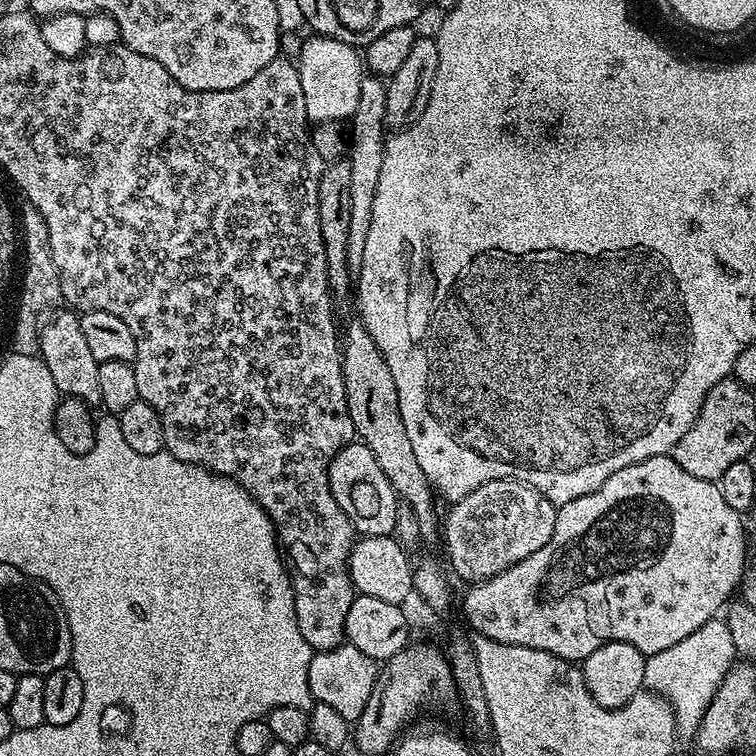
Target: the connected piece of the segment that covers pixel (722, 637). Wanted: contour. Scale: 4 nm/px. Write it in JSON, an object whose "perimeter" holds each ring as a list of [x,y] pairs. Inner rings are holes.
{"perimeter":[[[720,618],[707,620],[689,637],[682,638],[682,642],[670,646],[670,650],[647,657],[644,688],[668,702],[681,733],[695,733],[696,725],[709,708],[722,678],[735,663],[736,657],[726,622]]]}

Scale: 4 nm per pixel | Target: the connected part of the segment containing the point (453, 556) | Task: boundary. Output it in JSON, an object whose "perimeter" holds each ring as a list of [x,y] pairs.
{"perimeter":[[[491,480],[485,484],[480,484],[478,490],[474,490],[460,500],[455,501],[450,508],[452,509],[449,510],[448,517],[445,515],[442,520],[442,544],[443,547],[448,547],[448,560],[452,563],[453,570],[462,579],[468,580],[467,582],[489,580],[498,574],[502,574],[510,566],[522,562],[522,558],[530,558],[530,554],[534,554],[534,550],[542,550],[542,546],[546,546],[546,542],[550,542],[550,534],[554,534],[557,505],[551,504],[538,489],[532,488],[529,484],[523,484],[521,480]]]}

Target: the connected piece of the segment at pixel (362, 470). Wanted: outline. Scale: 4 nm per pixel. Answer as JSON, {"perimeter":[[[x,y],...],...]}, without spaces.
{"perimeter":[[[347,444],[333,458],[328,471],[328,485],[338,506],[342,506],[360,536],[391,536],[395,533],[395,508],[398,501],[396,491],[378,467],[378,458],[370,454],[365,444]]]}

